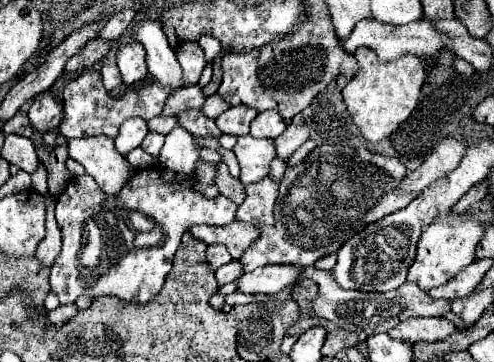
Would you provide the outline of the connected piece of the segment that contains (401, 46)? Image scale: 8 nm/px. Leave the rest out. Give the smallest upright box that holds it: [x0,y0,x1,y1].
[341,18,445,62]

